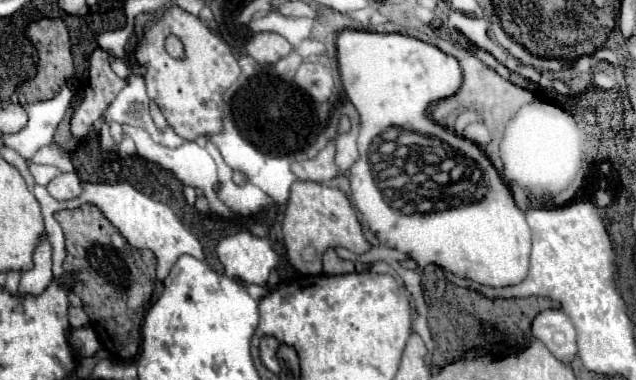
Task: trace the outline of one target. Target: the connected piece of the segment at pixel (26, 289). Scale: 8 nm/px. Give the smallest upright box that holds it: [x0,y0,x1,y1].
[19,235,51,295]

